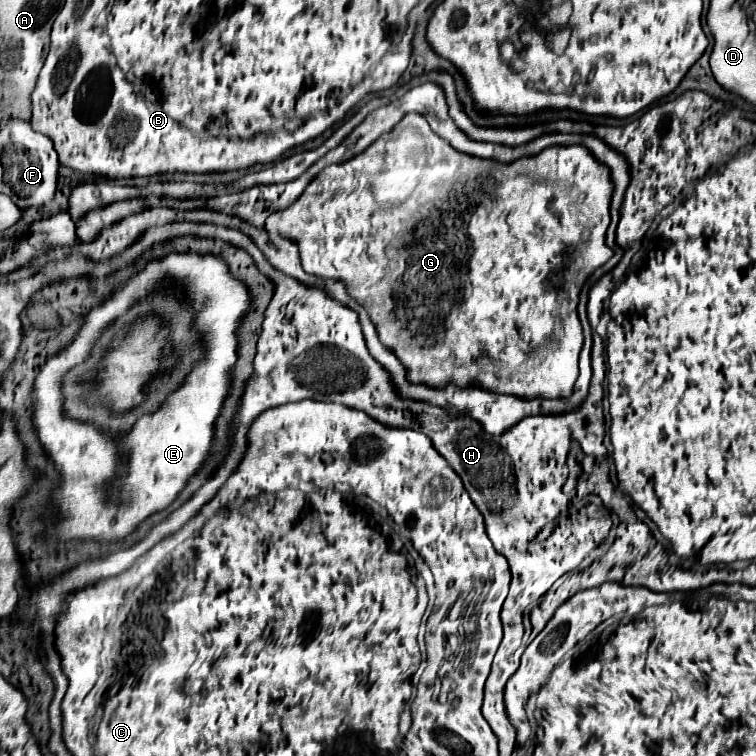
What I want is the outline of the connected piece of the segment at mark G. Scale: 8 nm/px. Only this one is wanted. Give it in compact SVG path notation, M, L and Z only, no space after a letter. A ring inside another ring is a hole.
M407 113L401 119L401 123L391 133L381 135L377 139L377 143L385 143L385 147L383 147L385 167L379 177L371 179L371 187L375 187L375 199L377 199L377 203L389 203L389 205L405 203L405 215L399 215L399 219L391 219L387 223L367 223L367 227L363 227L363 223L355 223L359 199L355 199L355 169L349 167L349 161L347 161L343 165L335 165L335 167L321 171L289 209L277 211L267 219L265 229L277 231L279 235L285 235L287 239L297 243L301 267L305 269L305 273L315 275L315 277L339 279L339 281L347 283L347 293L351 297L355 297L355 301L363 309L367 309L367 313L377 329L379 341L387 349L391 349L397 355L397 359L399 359L399 353L403 351L403 347L401 347L403 323L407 323L407 319L427 319L427 299L435 299L435 303L439 303L439 315L443 315L443 327L447 327L447 343L451 343L451 359L427 359L427 355L423 355L423 351L427 351L427 343L423 343L423 339L419 339L419 343L407 343L407 347L411 347L411 355L415 355L415 359L423 359L423 363L439 363L439 367L443 367L443 371L463 371L463 375L467 375L467 379L471 379L471 383L483 383L483 379L495 379L495 383L499 383L499 379L503 379L503 375L507 375L507 379L511 379L511 383L515 383L515 371L523 371L523 361L543 361L543 371L535 371L535 379L531 379L531 383L535 383L535 395L531 395L531 383L527 383L527 399L571 397L575 381L579 377L579 353L583 347L583 329L581 329L581 321L576 310L579 305L579 293L581 293L583 285L587 283L587 279L593 275L593 271L599 269L601 265L605 265L615 253L611 247L605 245L605 233L611 223L609 207L611 207L611 195L613 195L611 193L613 179L611 179L609 167L603 165L583 145L547 147L533 157L519 157L513 163L501 163L495 159L473 157L473 155L457 151L455 147L451 147L451 153L447 157L439 159L439 147L443 147L445 141L439 139L439 135L435 135L431 131L427 119L419 113ZM431 287L435 287L435 295L427 295L427 291L431 291Z

